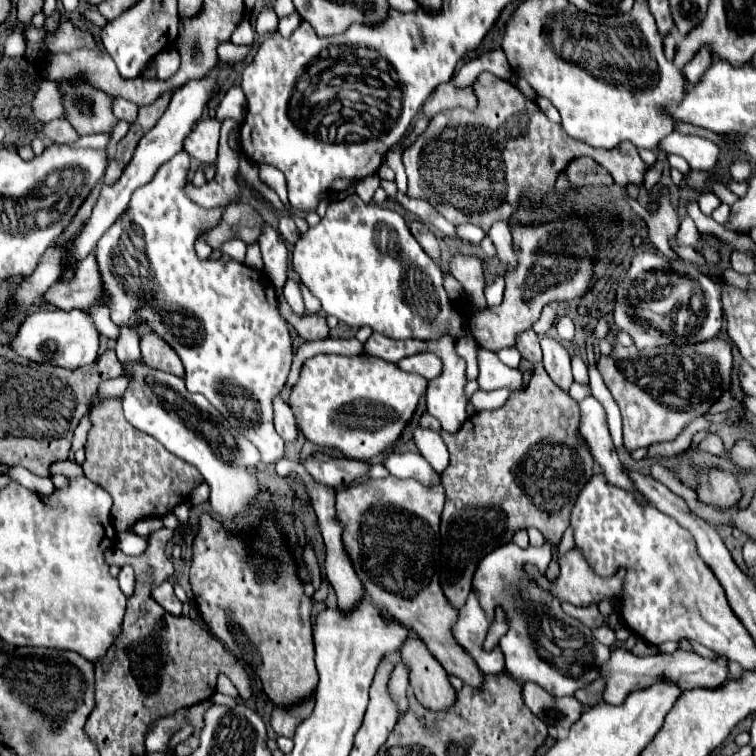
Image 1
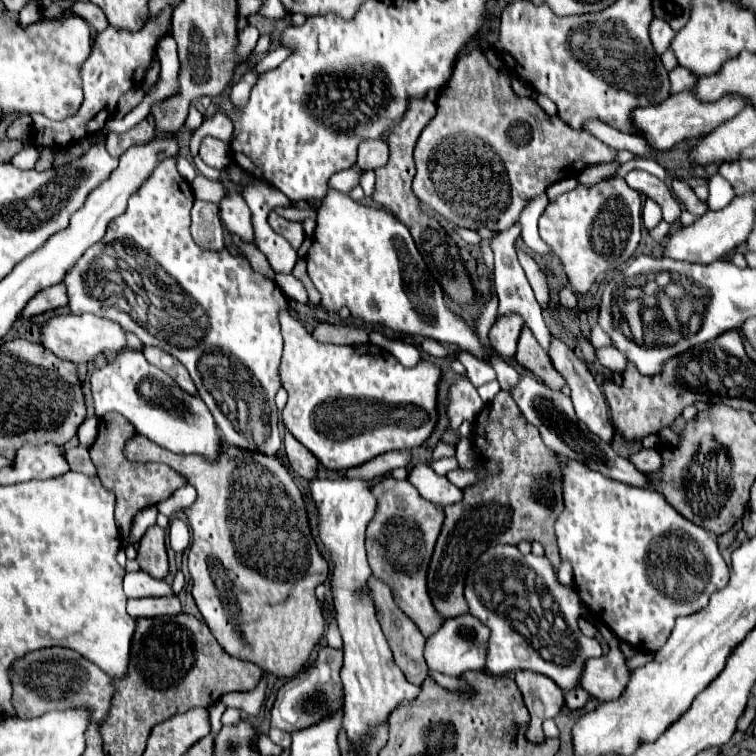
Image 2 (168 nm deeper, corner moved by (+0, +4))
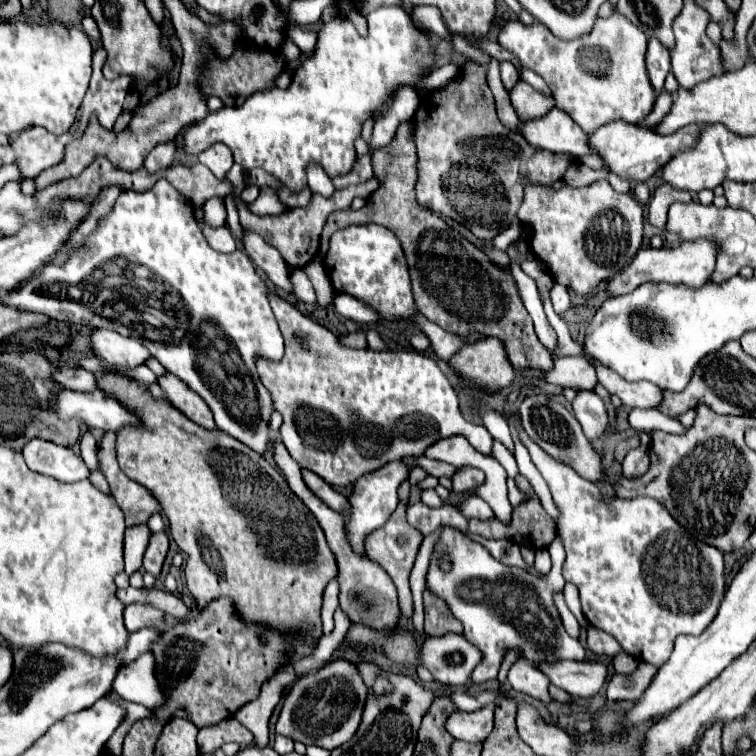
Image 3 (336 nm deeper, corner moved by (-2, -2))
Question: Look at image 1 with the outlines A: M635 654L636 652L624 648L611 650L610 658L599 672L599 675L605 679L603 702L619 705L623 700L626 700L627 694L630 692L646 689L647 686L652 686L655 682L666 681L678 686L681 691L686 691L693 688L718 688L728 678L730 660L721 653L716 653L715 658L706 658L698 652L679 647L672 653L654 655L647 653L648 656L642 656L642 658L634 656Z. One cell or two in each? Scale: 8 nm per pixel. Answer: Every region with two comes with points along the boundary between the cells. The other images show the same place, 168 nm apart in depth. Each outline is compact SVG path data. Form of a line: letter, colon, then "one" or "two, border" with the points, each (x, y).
A: one

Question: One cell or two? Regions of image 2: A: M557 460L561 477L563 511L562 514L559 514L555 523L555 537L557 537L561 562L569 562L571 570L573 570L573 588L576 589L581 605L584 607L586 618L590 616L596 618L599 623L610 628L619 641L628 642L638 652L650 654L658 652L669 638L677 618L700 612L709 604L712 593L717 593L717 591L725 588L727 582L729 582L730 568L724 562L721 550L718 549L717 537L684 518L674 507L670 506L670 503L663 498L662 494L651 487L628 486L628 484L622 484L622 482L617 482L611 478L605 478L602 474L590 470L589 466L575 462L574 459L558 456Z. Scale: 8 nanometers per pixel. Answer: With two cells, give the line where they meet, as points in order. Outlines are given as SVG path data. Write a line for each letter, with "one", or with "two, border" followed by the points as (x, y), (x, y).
A: one

